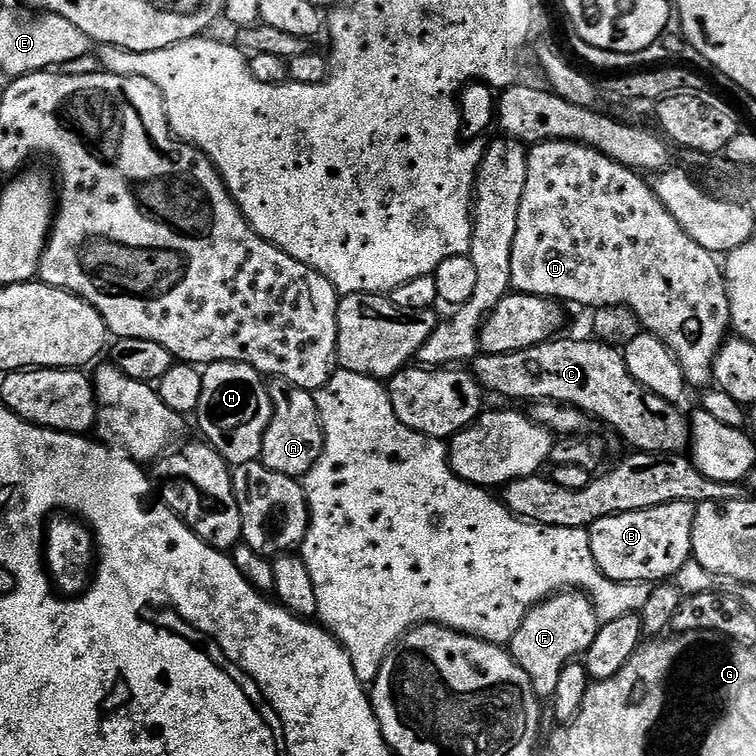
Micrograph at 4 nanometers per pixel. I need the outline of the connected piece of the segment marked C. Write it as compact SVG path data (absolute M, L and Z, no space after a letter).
M553 338L545 344L536 344L533 348L523 348L517 352L506 354L490 354L485 352L477 355L471 361L470 371L476 377L480 387L485 393L496 396L505 396L505 401L528 400L527 402L539 402L541 400L552 400L556 404L568 404L571 408L579 408L593 421L605 424L613 428L622 439L638 452L666 452L669 454L680 454L690 444L690 420L687 415L680 413L677 405L666 402L666 398L658 398L658 394L650 394L638 382L634 382L634 374L626 370L624 353L619 348L610 344L603 344L595 338L588 340L560 340Z

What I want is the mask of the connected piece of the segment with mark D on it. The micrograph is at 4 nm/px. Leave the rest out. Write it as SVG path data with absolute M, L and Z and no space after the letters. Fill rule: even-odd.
M547 140L544 144L535 145L528 154L526 190L522 193L522 206L518 206L518 234L514 234L510 272L513 289L531 296L547 296L549 300L557 302L569 300L572 304L581 304L585 310L618 306L619 304L626 305L630 310L634 310L634 314L640 320L641 329L654 333L678 358L689 385L693 389L704 390L713 383L712 367L717 354L720 353L721 346L725 340L729 339L732 327L728 283L724 281L724 269L721 261L713 253L698 246L698 242L694 242L694 238L690 238L690 234L686 234L686 230L682 230L682 226L678 226L678 222L674 222L674 214L670 214L670 210L666 210L666 206L662 206L651 183L641 173L634 172L632 169L606 158L606 154L585 144L575 144L569 140Z

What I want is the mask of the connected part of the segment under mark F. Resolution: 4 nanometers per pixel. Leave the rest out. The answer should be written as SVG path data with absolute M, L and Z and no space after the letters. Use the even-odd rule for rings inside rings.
M579 590L558 592L555 596L550 596L531 608L526 614L522 626L518 626L518 634L514 634L514 638L510 642L510 651L512 657L518 662L518 666L522 666L522 670L526 670L537 696L541 698L555 696L558 690L558 680L562 678L562 670L567 664L583 657L590 642L594 642L594 634L598 634L601 623L590 597Z

